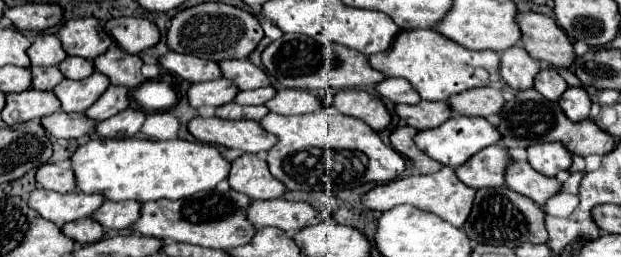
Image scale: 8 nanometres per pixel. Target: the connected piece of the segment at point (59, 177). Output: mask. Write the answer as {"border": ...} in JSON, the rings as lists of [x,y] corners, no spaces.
{"border":[[[42,165],[36,171],[36,181],[40,187],[50,189],[50,191],[58,191],[58,193],[72,193],[76,191],[74,187],[74,171],[70,169],[62,169],[58,165]]]}

